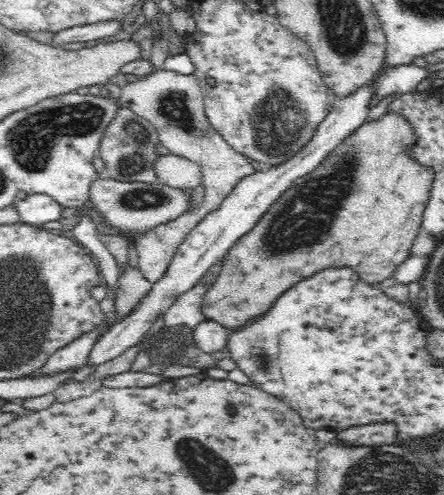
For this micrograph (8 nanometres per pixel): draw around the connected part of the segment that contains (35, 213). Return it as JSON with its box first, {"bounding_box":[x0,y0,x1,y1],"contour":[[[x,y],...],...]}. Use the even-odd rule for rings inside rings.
{"bounding_box":[11,192,64,225],"contour":[[[38,192],[25,193],[11,202],[12,208],[20,220],[32,225],[43,225],[44,222],[62,220],[64,207],[54,202],[47,194]]]}

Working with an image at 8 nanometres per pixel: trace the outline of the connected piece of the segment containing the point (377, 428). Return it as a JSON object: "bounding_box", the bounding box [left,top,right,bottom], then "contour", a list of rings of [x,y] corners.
{"bounding_box":[335,420,398,448],"contour":[[[390,420],[372,422],[372,424],[362,423],[358,426],[338,428],[335,431],[341,442],[367,446],[368,448],[376,448],[380,444],[390,444],[390,442],[396,442],[398,438],[396,424]]]}

